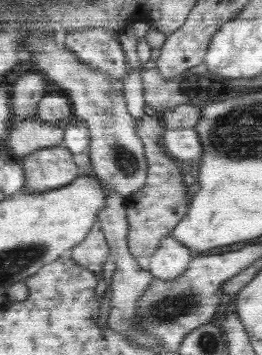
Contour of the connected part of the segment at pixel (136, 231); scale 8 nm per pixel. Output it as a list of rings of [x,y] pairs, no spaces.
[[[145,113],[136,120],[136,135],[144,142],[144,150],[148,158],[148,178],[146,184],[136,194],[125,198],[126,219],[129,225],[127,247],[134,260],[144,270],[148,270],[160,240],[170,235],[178,222],[185,218],[191,201],[182,182],[183,174],[161,146],[164,132],[160,115]]]

